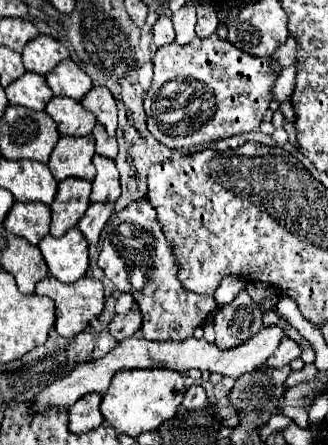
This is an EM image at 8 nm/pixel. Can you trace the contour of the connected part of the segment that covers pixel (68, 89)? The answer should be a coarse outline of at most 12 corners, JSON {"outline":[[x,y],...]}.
{"outline":[[70,58],[46,80],[54,96],[80,100],[92,80]]}

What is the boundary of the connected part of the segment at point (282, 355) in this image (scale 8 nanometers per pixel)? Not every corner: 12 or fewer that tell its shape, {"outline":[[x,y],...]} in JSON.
{"outline":[[284,336],[270,366],[284,366],[300,358],[300,344]]}

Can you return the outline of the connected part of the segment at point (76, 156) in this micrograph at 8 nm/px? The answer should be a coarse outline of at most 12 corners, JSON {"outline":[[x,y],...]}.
{"outline":[[60,136],[48,168],[94,180],[92,136]]}

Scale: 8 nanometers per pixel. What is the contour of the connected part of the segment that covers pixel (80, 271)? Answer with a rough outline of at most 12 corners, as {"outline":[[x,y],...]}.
{"outline":[[78,228],[46,236],[38,248],[50,276],[64,284],[88,270]]}

